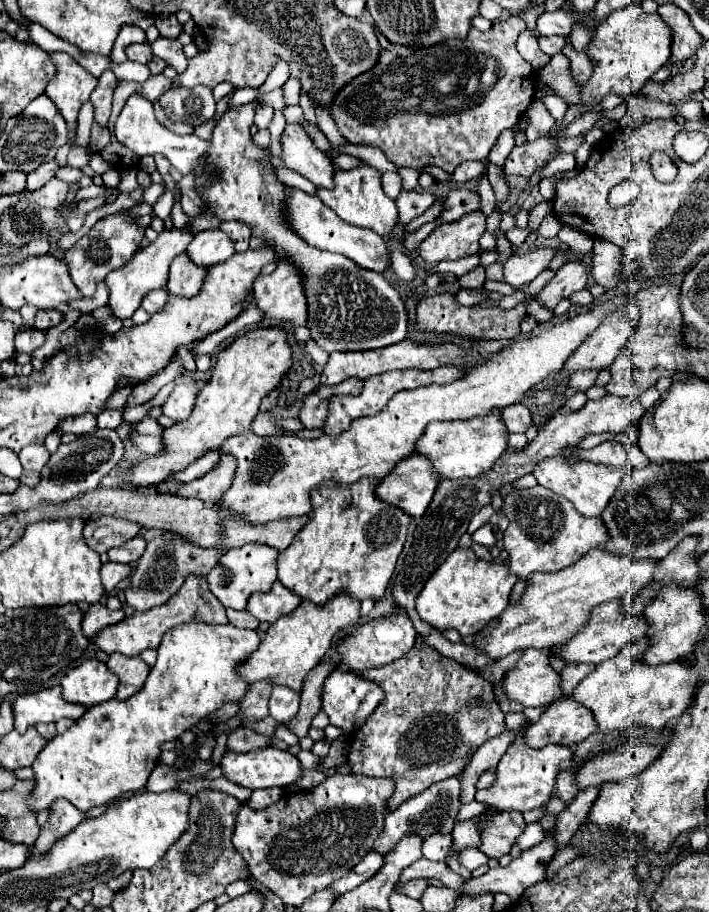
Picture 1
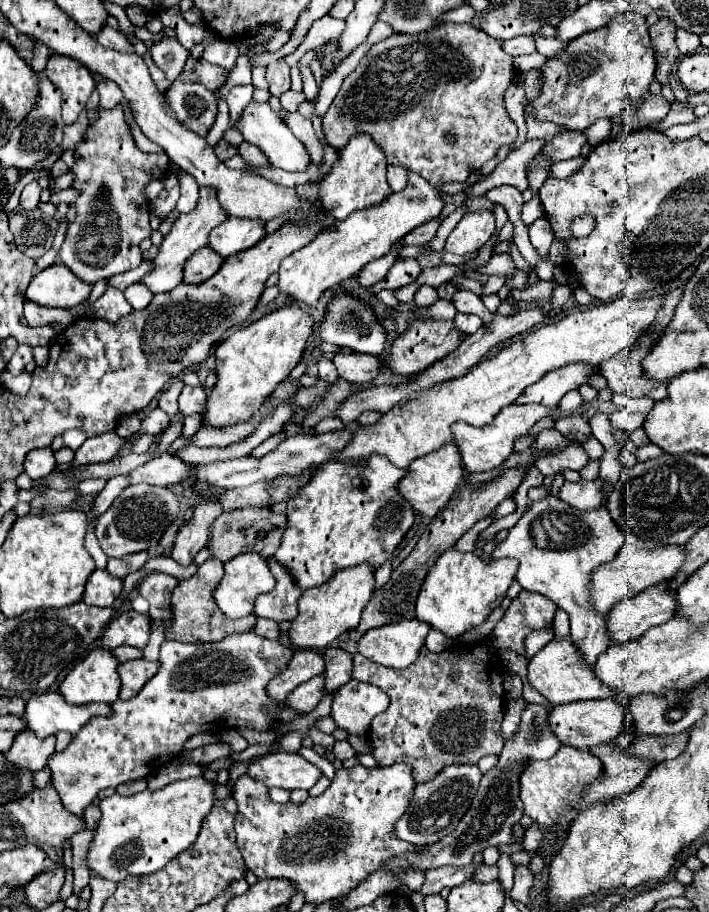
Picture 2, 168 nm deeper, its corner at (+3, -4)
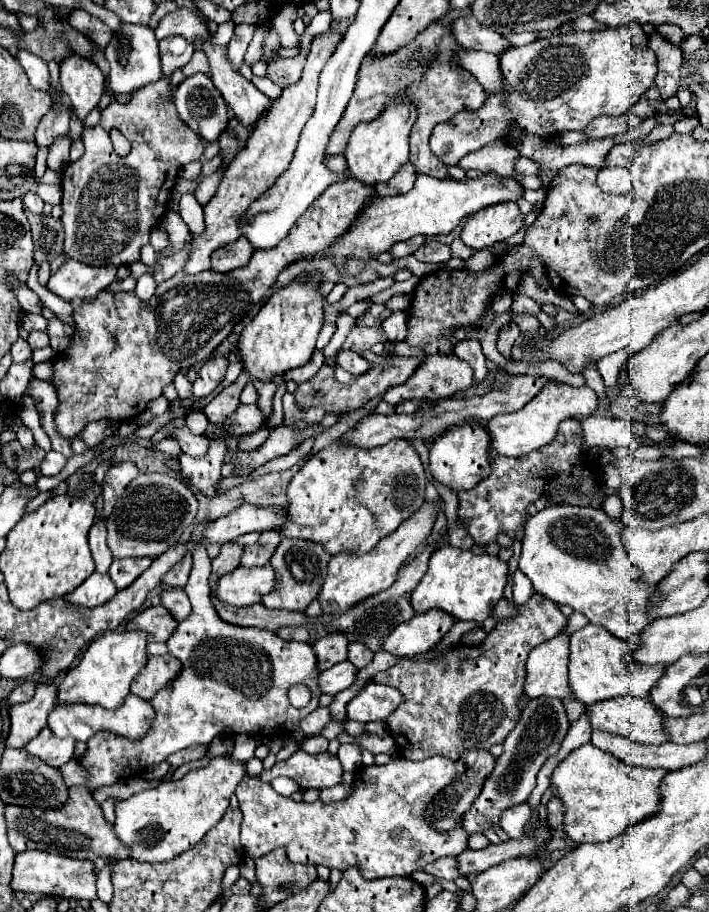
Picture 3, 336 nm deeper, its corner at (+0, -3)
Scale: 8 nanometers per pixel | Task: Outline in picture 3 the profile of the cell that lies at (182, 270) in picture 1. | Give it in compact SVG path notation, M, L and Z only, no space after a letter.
M241 236L235 242L231 242L229 246L221 246L213 252L211 268L217 272L231 272L235 268L241 268L249 262L253 250L255 248L251 246L251 242L245 236Z

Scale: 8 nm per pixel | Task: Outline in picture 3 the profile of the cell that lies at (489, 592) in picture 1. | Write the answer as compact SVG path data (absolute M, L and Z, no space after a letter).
M443 544L433 550L429 558L429 568L423 580L411 594L411 606L417 614L423 614L431 608L441 608L455 616L457 620L475 620L485 622L503 598L503 588L507 584L507 564L497 556L475 556L471 550L461 550L451 544Z

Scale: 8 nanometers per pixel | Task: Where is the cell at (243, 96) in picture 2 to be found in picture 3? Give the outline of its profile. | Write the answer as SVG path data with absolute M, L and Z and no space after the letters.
M239 24L235 28L235 34L231 38L231 42L227 44L227 50L229 50L229 60L233 64L233 68L239 68L241 62L243 62L243 56L245 56L245 50L253 38L253 32L255 32L255 26L253 24Z

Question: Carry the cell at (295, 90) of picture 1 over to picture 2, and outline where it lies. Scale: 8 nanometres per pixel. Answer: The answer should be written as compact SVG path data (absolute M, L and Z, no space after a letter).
M329 15L317 19L298 49L284 57L283 60L287 62L289 67L294 66L308 50L326 43L336 43L344 28L345 20L335 19Z

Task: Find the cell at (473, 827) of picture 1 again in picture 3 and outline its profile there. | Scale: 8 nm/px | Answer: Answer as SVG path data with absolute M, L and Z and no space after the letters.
M539 696L539 698L529 700L529 704L525 706L523 714L521 714L521 720L505 738L505 742L503 742L505 752L497 758L497 764L491 770L491 774L487 776L479 798L473 802L469 812L465 812L463 828L467 830L467 834L483 832L483 828L493 828L493 824L499 824L501 812L505 808L527 802L529 794L535 788L535 776L537 776L539 768L545 764L545 760L551 754L555 754L559 750L567 730L569 730L569 720L567 720L565 706L559 698Z

